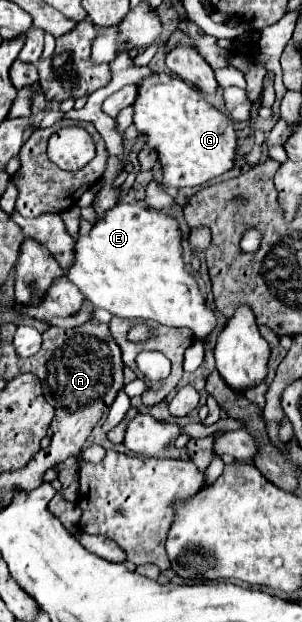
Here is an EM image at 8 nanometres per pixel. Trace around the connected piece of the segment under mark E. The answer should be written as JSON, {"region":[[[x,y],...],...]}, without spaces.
{"region":[[[117,204],[97,220],[89,234],[79,234],[75,242],[75,260],[63,272],[81,294],[95,306],[109,310],[113,316],[155,320],[165,326],[191,328],[197,338],[205,338],[215,328],[215,314],[207,308],[199,294],[195,278],[185,270],[181,258],[181,232],[175,218],[161,210],[151,210],[137,204]]]}

